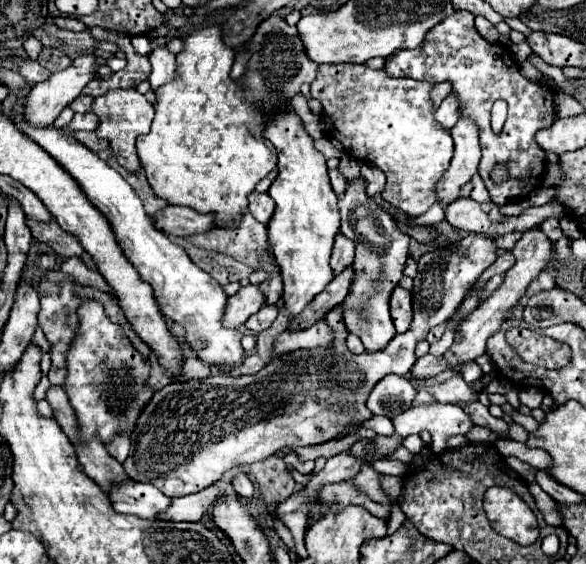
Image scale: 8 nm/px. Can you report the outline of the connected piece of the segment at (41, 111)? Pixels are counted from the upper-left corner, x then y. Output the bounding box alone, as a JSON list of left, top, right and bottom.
[25,55,97,127]

